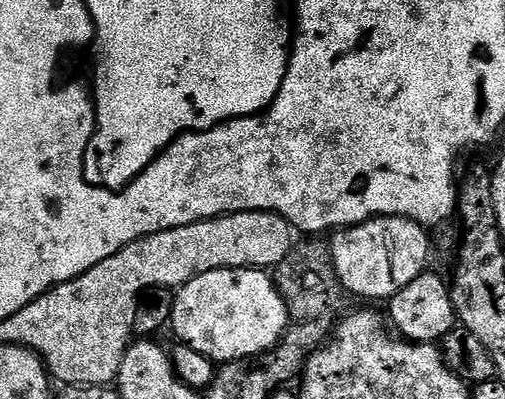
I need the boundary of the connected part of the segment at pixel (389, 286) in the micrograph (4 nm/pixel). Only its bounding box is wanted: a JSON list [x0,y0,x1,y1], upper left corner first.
[329,218,431,300]

